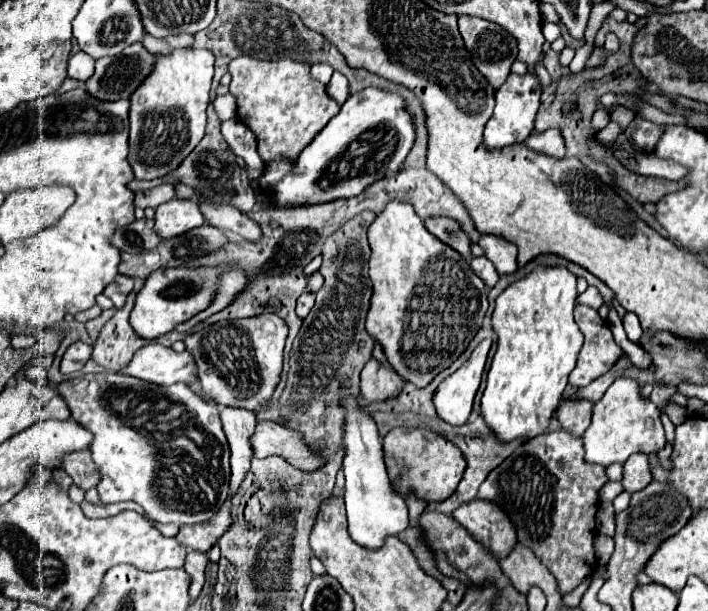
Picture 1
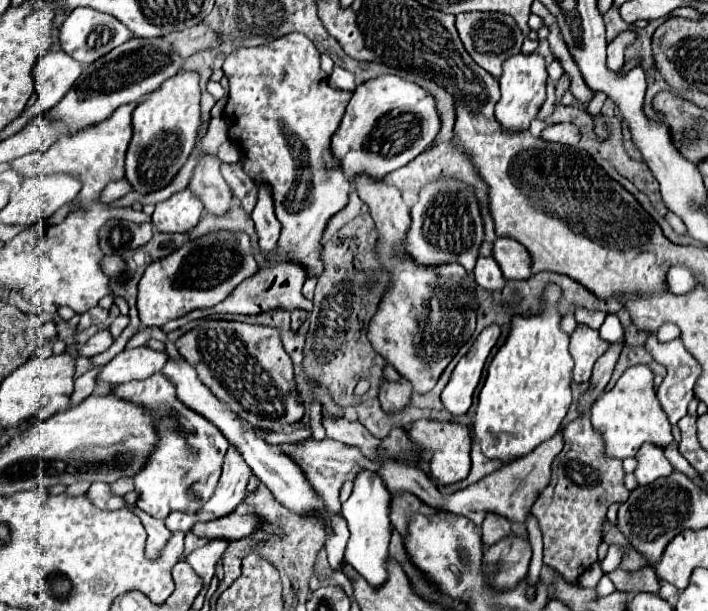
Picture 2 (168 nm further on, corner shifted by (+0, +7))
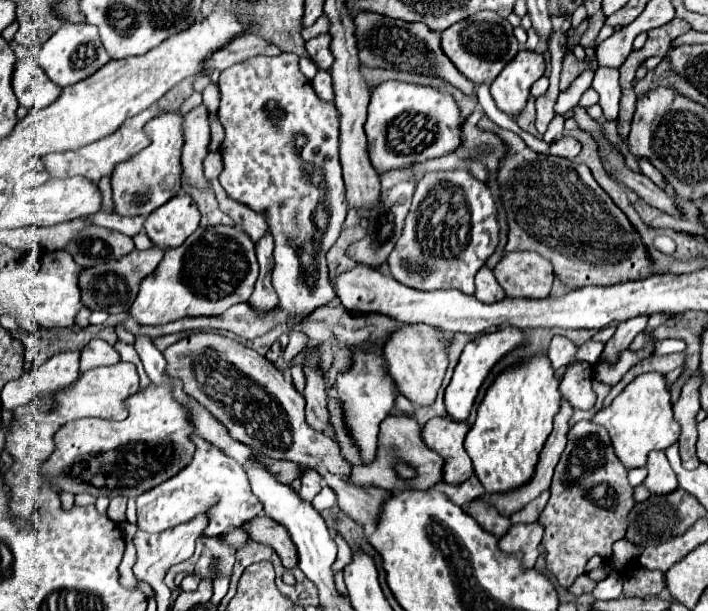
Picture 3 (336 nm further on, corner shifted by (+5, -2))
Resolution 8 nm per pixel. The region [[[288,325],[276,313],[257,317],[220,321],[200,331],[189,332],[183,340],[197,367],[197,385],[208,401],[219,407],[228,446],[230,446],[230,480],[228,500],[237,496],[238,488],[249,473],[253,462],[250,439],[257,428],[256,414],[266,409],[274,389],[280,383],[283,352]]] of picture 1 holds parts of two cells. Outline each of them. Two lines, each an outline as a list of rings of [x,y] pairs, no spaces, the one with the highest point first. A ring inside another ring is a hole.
[[[276,313],[220,321],[200,331],[189,332],[183,340],[197,367],[197,385],[208,401],[218,407],[246,409],[257,414],[266,409],[280,383],[288,325]]]
[[[219,407],[219,416],[231,451],[228,500],[233,500],[253,462],[250,439],[257,428],[257,419],[255,413],[230,407]]]

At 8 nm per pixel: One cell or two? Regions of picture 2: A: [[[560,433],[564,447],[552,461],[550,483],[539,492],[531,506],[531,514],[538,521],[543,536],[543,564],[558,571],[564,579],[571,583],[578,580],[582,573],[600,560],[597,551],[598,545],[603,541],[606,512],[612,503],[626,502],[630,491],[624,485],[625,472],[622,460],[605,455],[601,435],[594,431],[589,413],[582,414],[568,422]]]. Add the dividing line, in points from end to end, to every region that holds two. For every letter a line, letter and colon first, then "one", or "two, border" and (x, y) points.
A: one

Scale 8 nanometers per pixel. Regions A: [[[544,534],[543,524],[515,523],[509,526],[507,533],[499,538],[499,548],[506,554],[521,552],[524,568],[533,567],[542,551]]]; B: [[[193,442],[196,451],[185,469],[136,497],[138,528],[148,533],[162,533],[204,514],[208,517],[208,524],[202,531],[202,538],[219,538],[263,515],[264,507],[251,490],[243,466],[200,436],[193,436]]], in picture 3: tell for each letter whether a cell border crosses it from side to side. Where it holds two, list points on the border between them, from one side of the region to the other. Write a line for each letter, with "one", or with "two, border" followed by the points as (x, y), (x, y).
A: one
B: one

